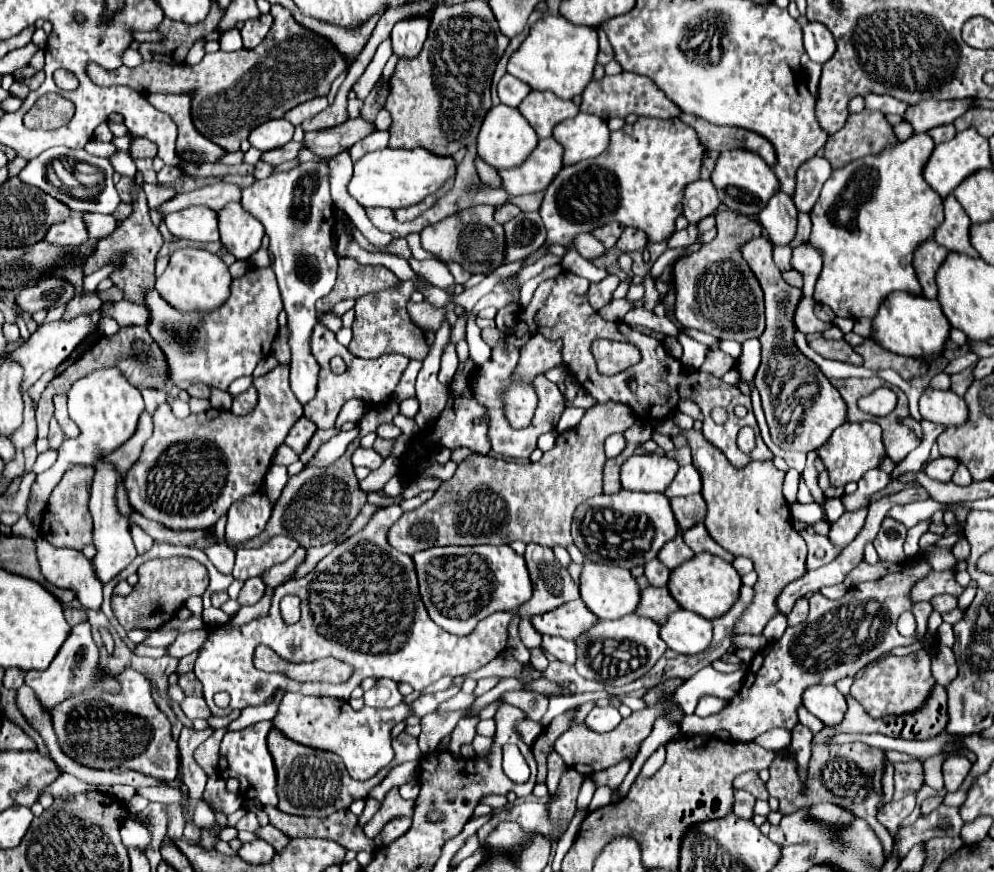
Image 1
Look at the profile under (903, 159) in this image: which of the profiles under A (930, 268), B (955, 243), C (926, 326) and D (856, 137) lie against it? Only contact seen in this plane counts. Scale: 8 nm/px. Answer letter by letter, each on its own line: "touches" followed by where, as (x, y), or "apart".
A: touches (913, 264)
B: touches (943, 219)
C: touches (890, 294)
D: touches (867, 155)

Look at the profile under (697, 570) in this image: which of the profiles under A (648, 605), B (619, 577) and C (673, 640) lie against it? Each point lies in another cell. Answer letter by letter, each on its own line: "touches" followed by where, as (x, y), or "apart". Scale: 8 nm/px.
A: touches (673, 597)
B: apart
C: touches (697, 614)

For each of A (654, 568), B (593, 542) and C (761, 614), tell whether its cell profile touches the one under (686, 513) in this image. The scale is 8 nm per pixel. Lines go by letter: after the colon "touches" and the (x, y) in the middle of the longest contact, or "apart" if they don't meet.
A: apart
B: touches (675, 516)
C: touches (705, 504)

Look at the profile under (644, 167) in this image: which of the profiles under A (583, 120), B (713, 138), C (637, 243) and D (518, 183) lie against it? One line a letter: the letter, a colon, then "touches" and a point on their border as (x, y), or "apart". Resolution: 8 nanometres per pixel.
A: touches (593, 157)
B: touches (695, 132)
C: touches (639, 230)
D: touches (553, 179)

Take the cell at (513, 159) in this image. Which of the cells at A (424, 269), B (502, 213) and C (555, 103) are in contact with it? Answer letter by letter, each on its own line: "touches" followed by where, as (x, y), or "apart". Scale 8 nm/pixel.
A: apart
B: apart
C: touches (528, 122)

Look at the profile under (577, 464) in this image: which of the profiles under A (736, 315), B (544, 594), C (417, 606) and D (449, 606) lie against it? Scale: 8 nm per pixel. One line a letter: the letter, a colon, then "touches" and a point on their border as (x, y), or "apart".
A: apart
B: touches (540, 544)
C: touches (389, 541)
D: touches (460, 545)

